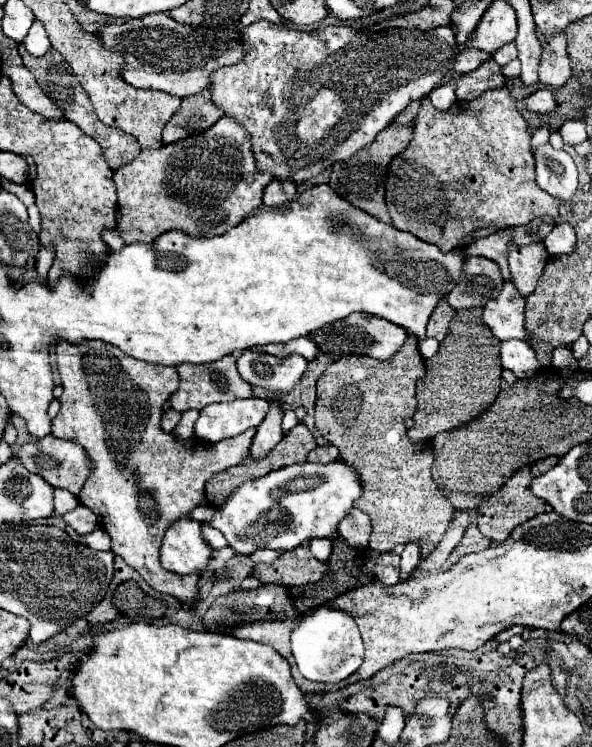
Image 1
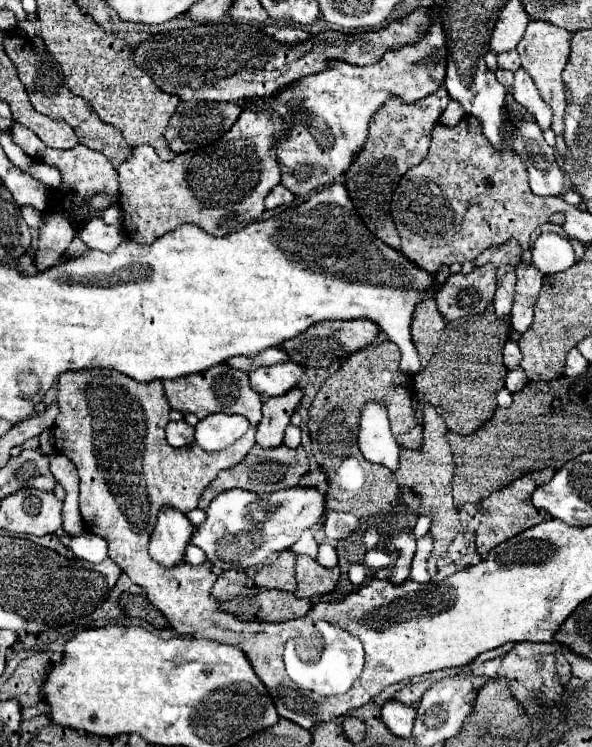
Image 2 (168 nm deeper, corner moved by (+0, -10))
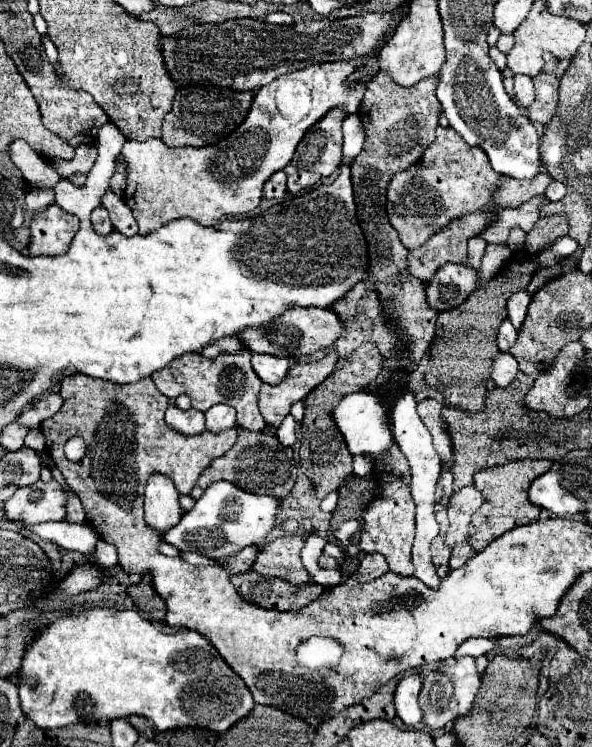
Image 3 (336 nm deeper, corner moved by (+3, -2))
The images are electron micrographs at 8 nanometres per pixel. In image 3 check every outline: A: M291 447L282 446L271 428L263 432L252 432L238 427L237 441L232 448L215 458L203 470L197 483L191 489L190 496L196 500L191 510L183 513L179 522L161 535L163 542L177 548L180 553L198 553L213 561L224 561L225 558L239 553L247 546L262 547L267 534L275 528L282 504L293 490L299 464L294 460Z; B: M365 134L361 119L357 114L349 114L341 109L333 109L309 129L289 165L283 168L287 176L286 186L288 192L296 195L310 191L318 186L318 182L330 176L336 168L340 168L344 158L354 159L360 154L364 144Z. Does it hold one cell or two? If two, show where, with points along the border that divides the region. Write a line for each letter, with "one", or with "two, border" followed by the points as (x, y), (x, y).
A: two, border (197, 500), (202, 492), (214, 481), (224, 480), (252, 493), (273, 496), (280, 503)
B: two, border (347, 115), (341, 122), (343, 138), (341, 153), (344, 156)

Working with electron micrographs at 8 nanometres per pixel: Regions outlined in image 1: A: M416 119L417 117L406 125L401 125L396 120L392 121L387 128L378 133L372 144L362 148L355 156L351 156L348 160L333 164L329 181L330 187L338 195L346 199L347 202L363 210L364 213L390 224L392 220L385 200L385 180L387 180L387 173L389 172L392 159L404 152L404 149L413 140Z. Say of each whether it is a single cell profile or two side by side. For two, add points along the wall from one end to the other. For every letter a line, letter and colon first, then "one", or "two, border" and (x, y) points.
A: one

